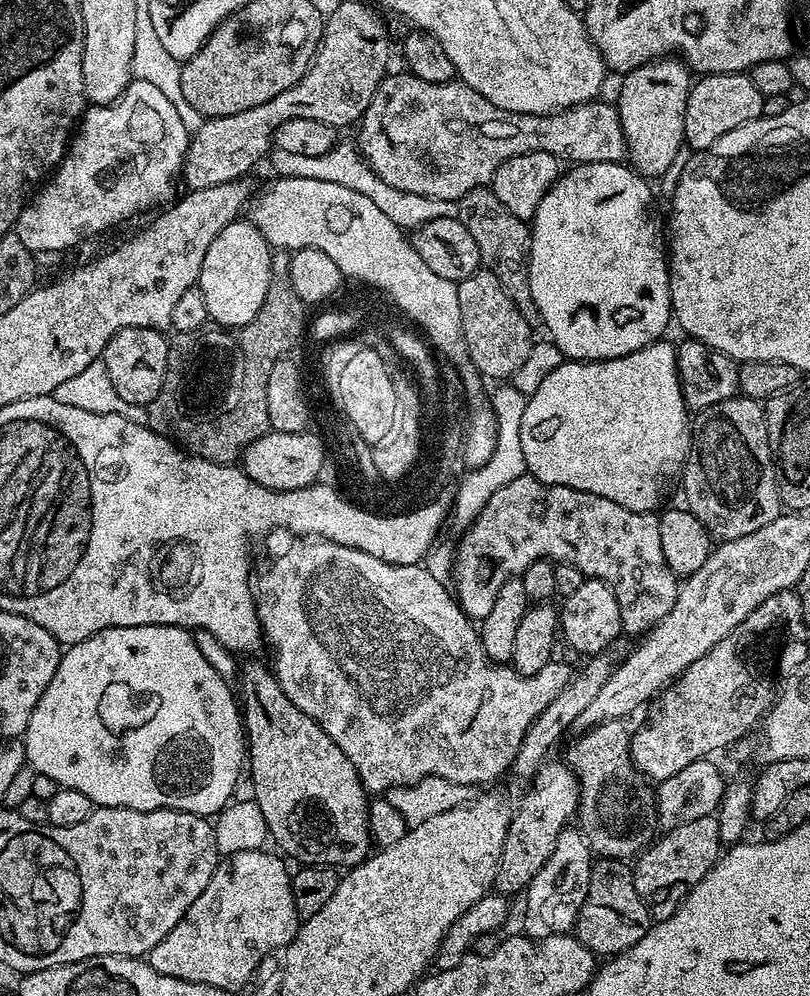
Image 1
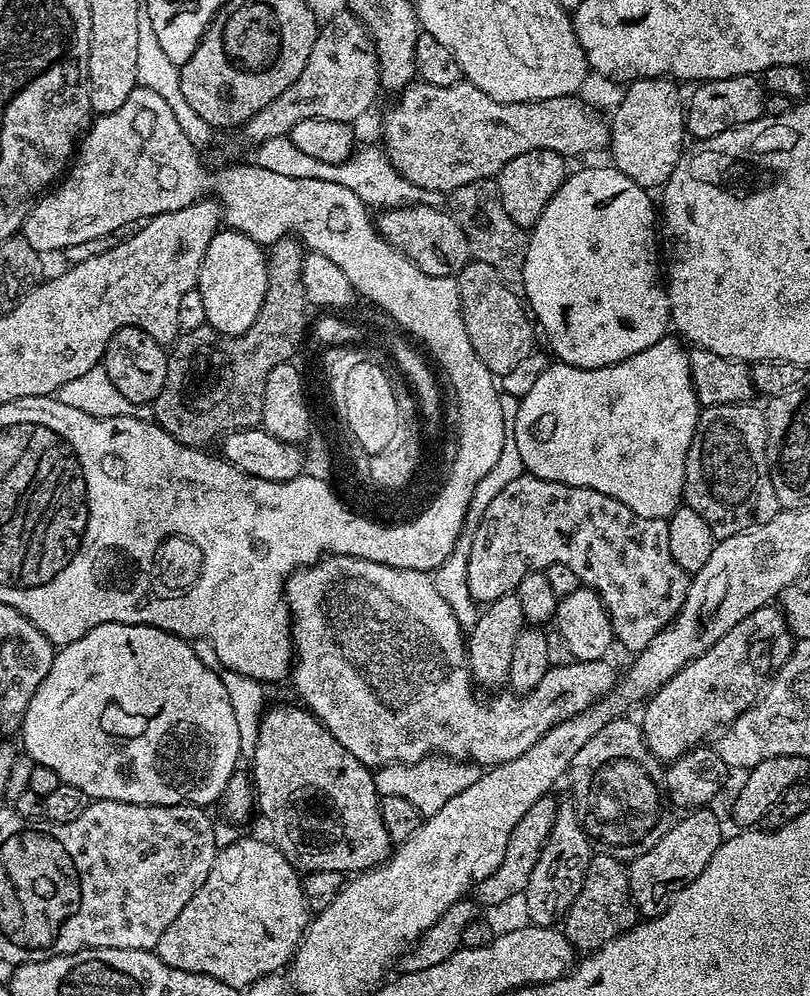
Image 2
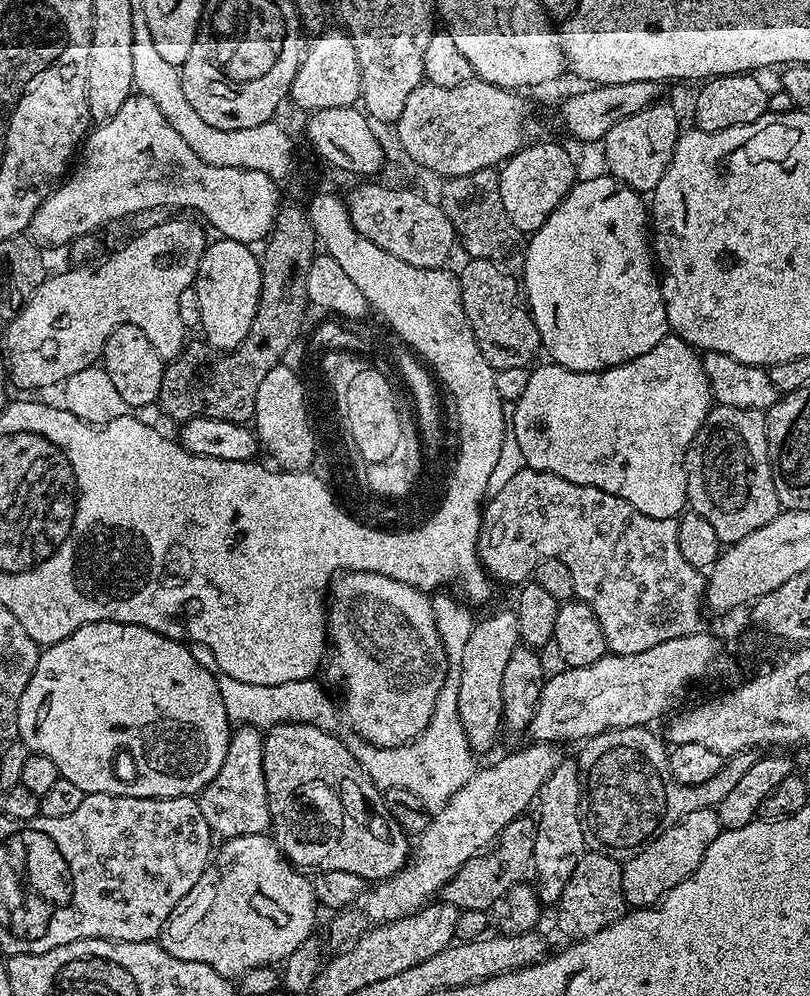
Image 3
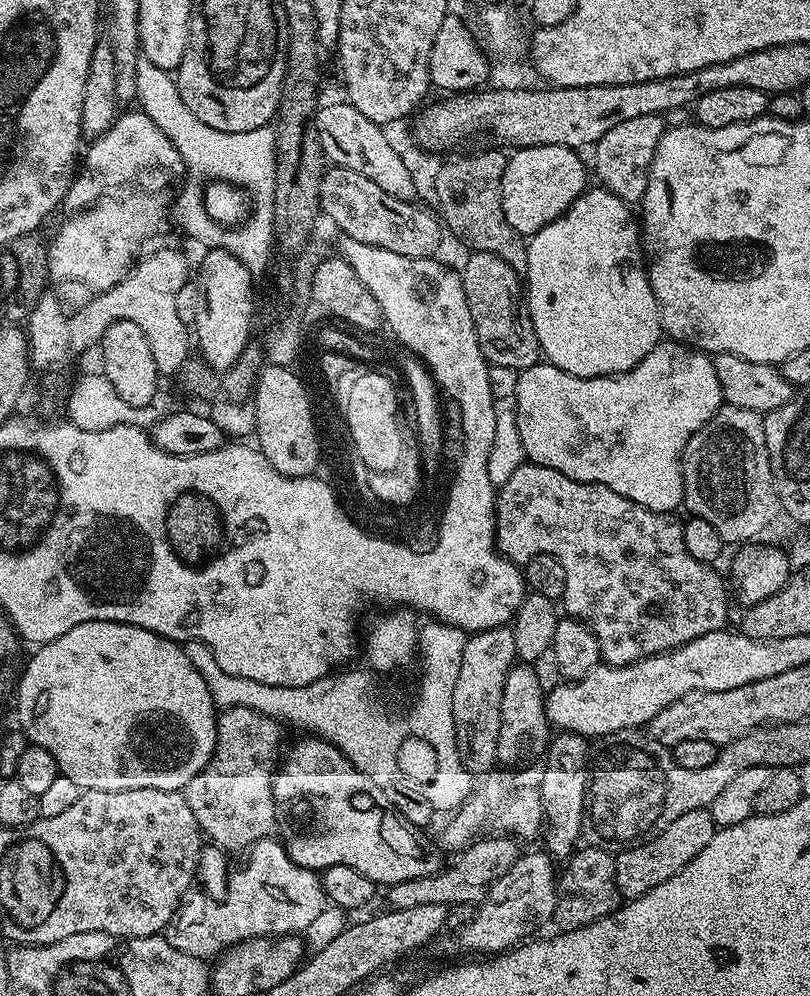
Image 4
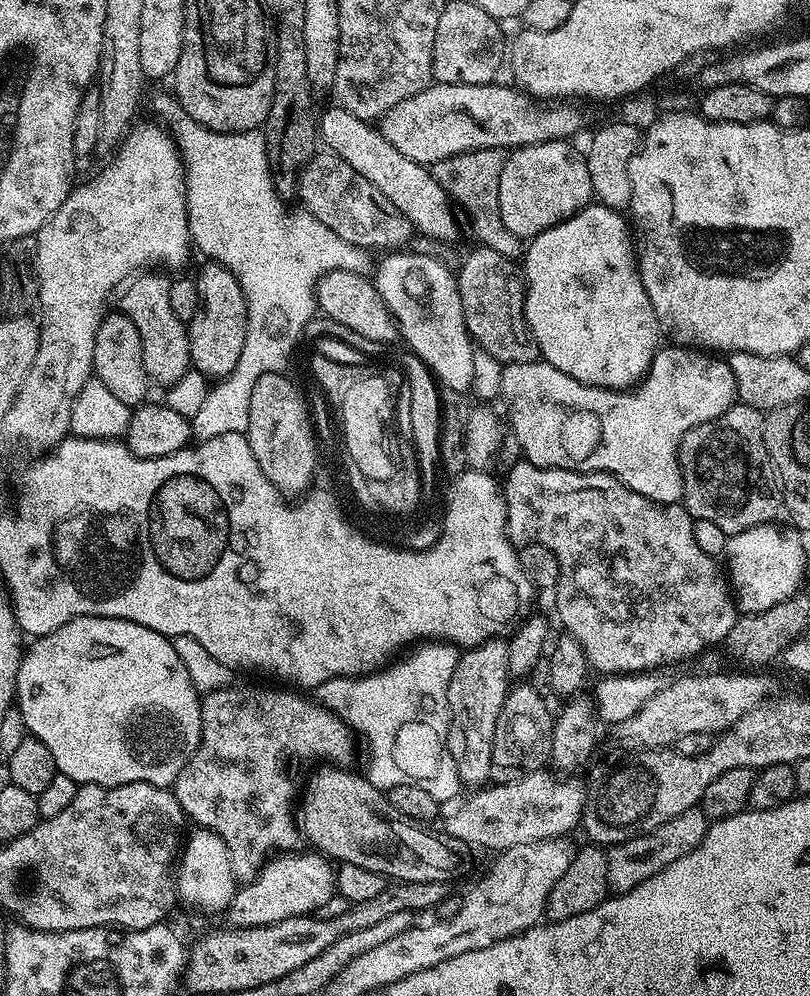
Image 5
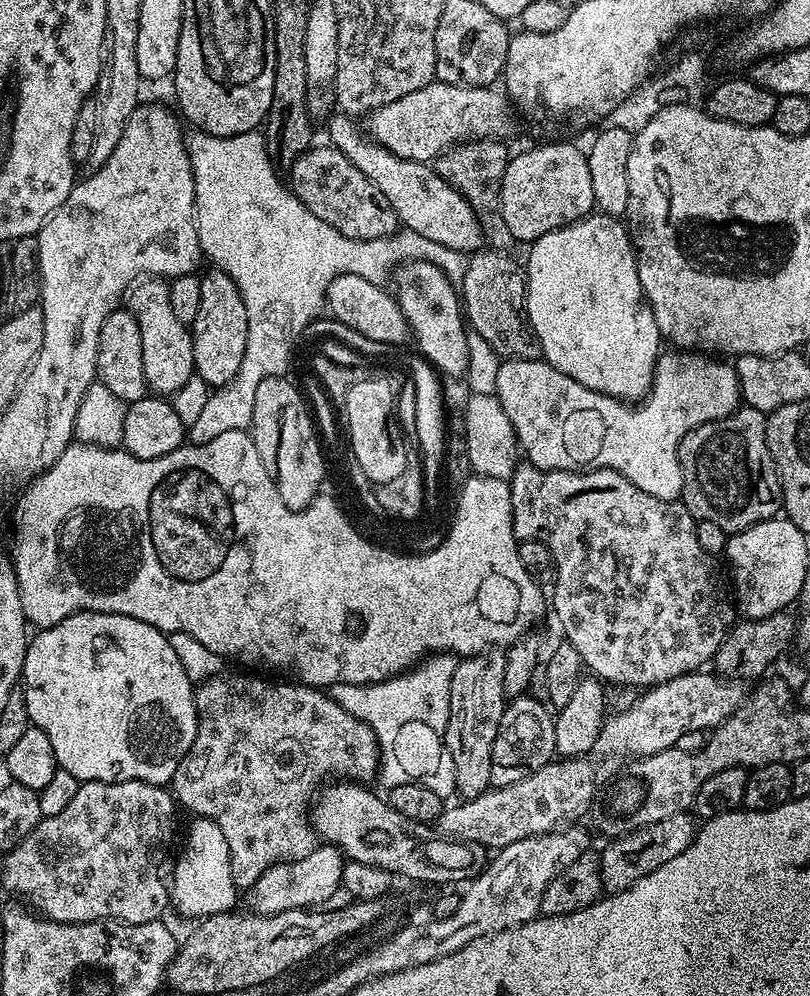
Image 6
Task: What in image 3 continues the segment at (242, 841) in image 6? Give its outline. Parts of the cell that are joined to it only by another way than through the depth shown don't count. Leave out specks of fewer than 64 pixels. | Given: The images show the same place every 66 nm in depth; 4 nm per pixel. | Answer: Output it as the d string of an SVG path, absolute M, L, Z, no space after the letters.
M240 726L229 735L222 770L198 793L202 818L217 837L259 836L269 831L272 819L264 778L264 741L261 729Z

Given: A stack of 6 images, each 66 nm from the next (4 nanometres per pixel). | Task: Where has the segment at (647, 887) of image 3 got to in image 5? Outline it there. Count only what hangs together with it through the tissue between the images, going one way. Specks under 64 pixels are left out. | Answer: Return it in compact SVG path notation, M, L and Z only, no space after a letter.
M697 806L678 814L678 818L658 826L653 832L647 832L645 836L611 845L607 849L606 862L609 889L616 894L629 892L642 882L646 882L646 878L654 878L654 874L666 870L670 862L678 862L678 858L690 854L690 850L698 847L708 832L709 823L707 814Z

